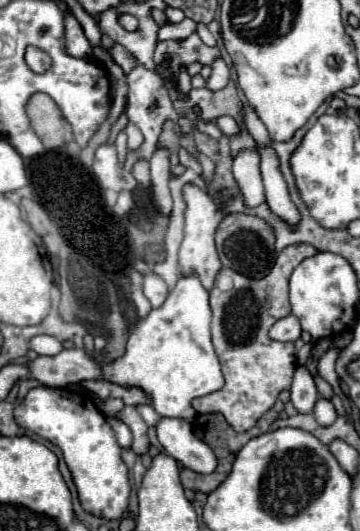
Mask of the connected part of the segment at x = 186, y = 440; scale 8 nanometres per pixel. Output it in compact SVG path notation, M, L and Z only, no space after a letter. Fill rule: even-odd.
M162 418L156 424L158 440L164 446L164 452L178 460L184 468L190 468L198 474L212 474L218 460L210 446L198 440L192 434L192 426L186 420Z

